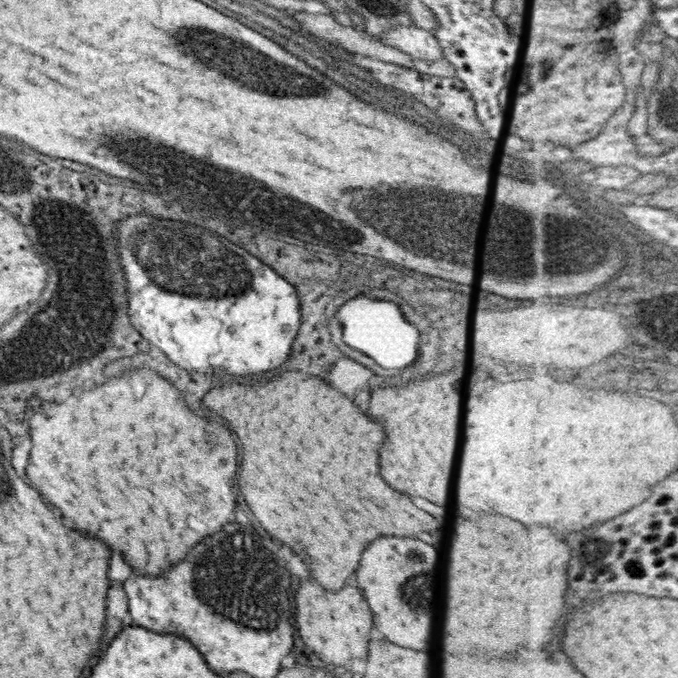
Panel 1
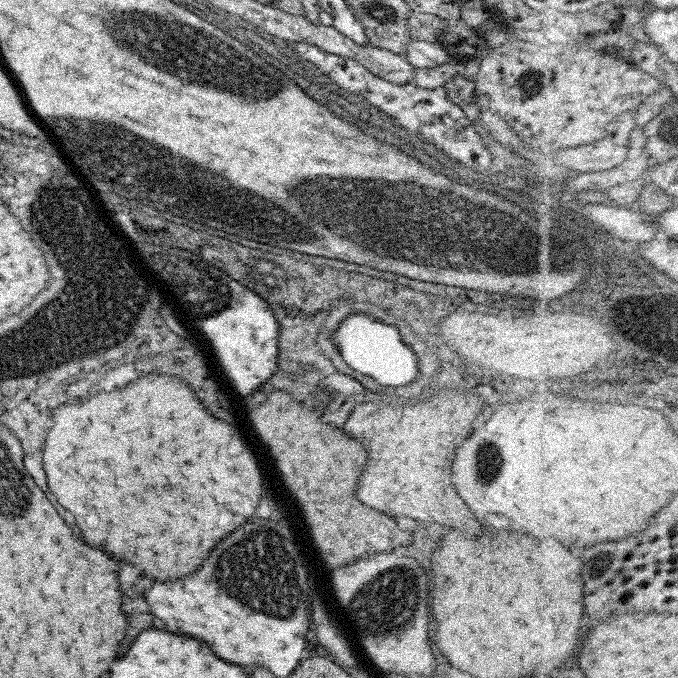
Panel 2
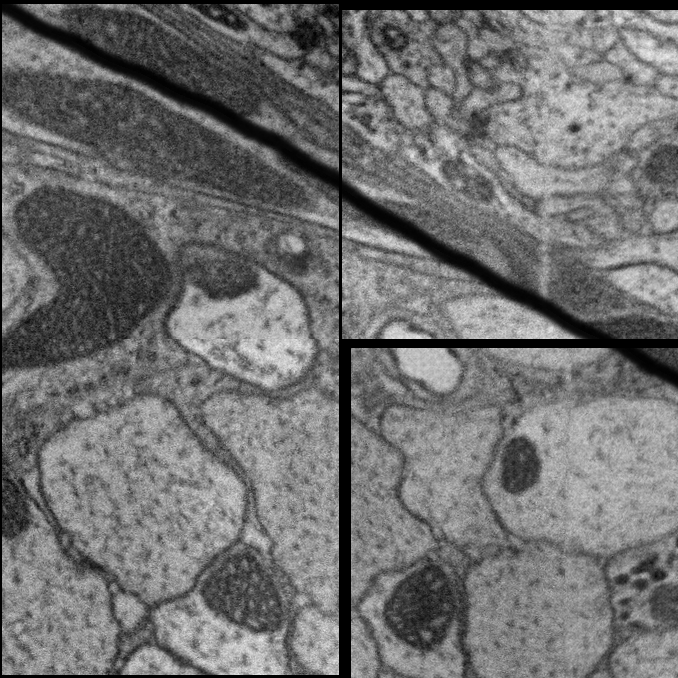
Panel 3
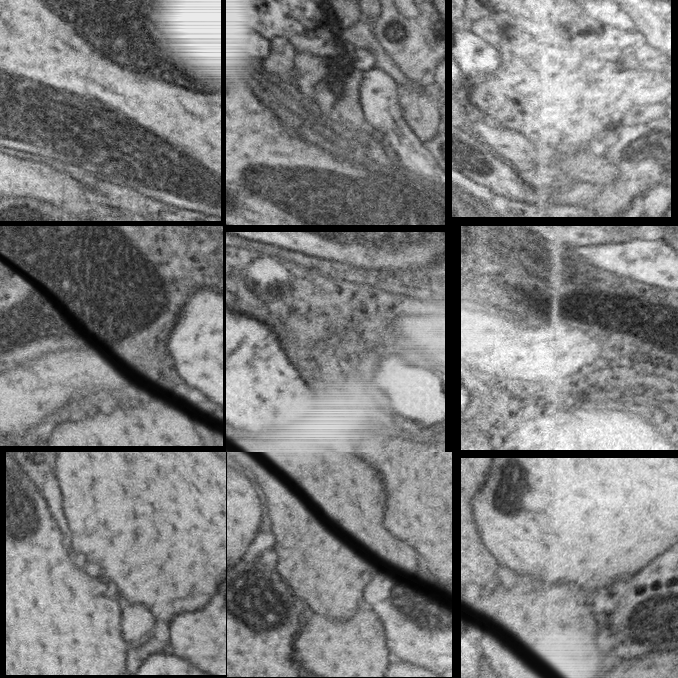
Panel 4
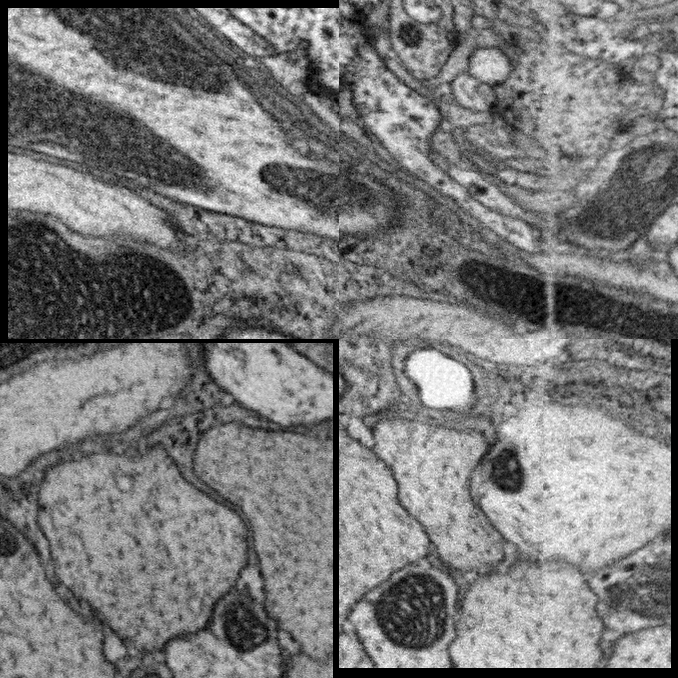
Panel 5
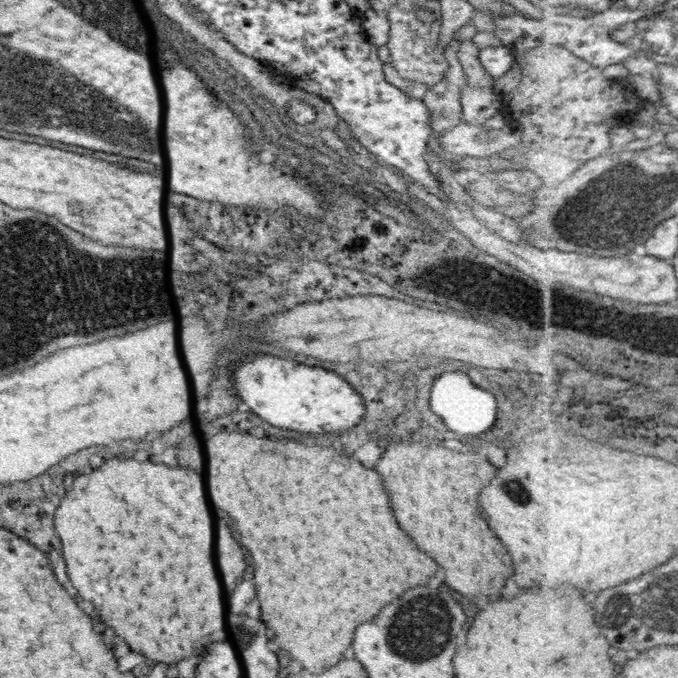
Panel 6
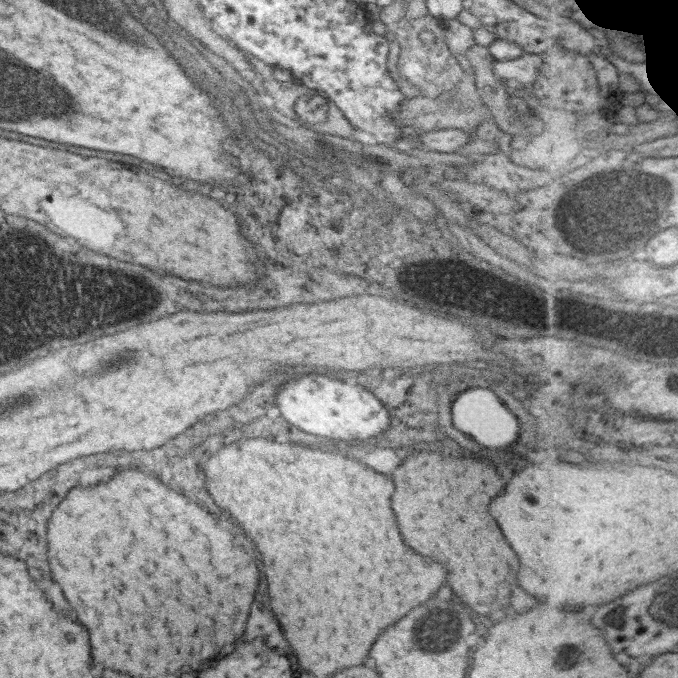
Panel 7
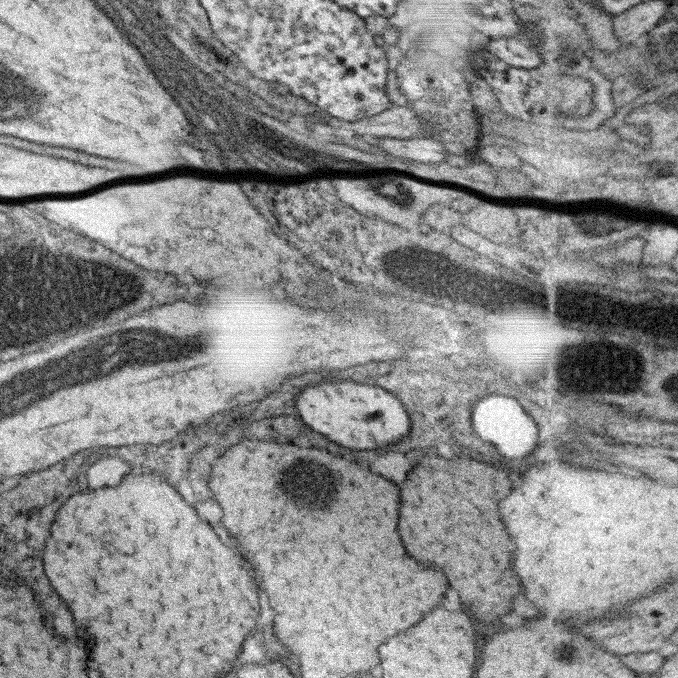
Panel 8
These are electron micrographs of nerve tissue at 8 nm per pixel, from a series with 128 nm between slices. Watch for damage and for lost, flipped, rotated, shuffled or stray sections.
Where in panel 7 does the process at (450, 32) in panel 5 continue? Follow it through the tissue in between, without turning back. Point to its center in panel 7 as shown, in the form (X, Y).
(430, 68)

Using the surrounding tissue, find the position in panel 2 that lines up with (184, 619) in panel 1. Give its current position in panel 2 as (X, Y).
(196, 604)

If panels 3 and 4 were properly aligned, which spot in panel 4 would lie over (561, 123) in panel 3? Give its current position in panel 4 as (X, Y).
(554, 97)

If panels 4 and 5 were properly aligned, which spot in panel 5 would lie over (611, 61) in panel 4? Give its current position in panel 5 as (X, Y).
(620, 67)

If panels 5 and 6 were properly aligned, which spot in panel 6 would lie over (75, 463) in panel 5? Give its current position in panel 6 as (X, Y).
(92, 457)

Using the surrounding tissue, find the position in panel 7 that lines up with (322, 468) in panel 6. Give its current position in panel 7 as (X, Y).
(331, 466)

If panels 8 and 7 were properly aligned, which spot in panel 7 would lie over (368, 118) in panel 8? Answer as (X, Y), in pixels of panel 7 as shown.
(368, 106)

